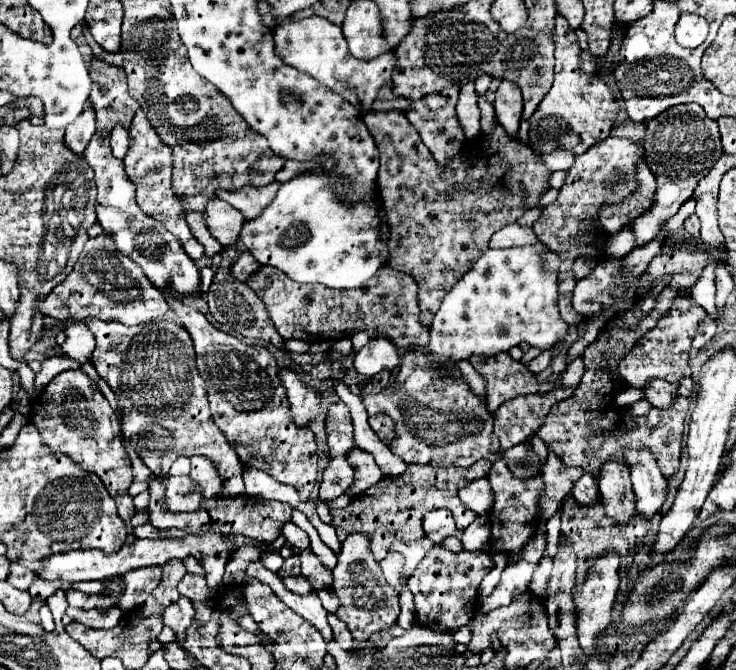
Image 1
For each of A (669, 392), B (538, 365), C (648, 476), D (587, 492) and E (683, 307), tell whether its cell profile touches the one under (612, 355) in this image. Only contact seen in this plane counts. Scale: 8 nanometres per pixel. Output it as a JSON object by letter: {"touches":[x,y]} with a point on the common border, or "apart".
{"A":{"touches":[665,408]},"B":"apart","C":{"touches":[650,454]},"D":{"touches":[591,475]},"E":{"touches":[643,336]}}

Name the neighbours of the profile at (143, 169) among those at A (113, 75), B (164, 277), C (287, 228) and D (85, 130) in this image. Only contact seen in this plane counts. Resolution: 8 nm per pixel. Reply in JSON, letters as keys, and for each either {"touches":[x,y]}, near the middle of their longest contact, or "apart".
{"A":{"touches":[133,118]},"B":{"touches":[153,217]},"C":"apart","D":"apart"}

